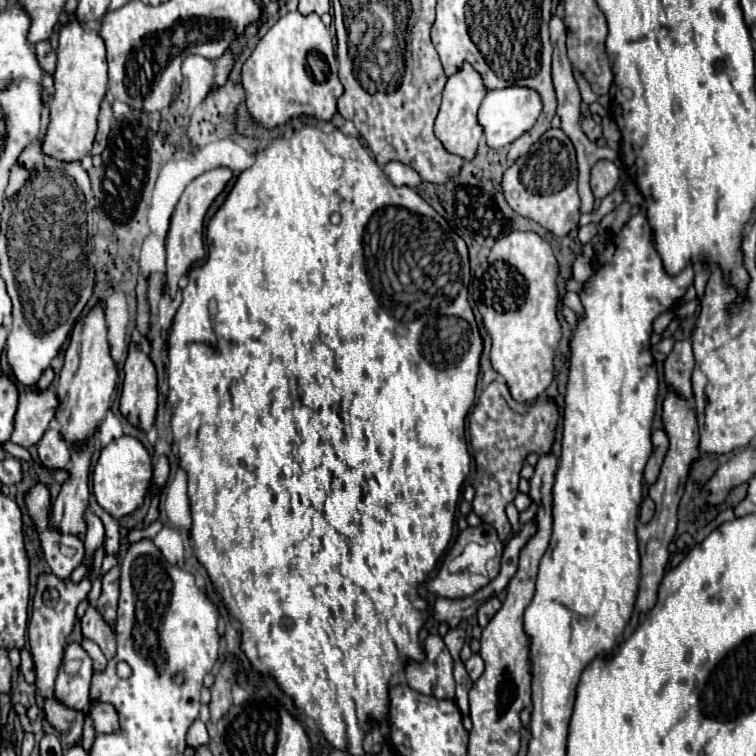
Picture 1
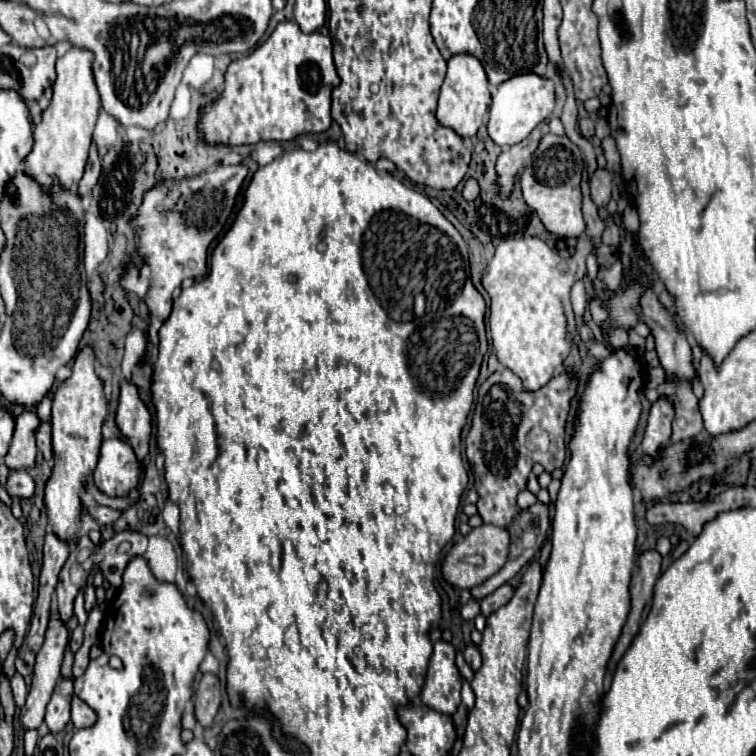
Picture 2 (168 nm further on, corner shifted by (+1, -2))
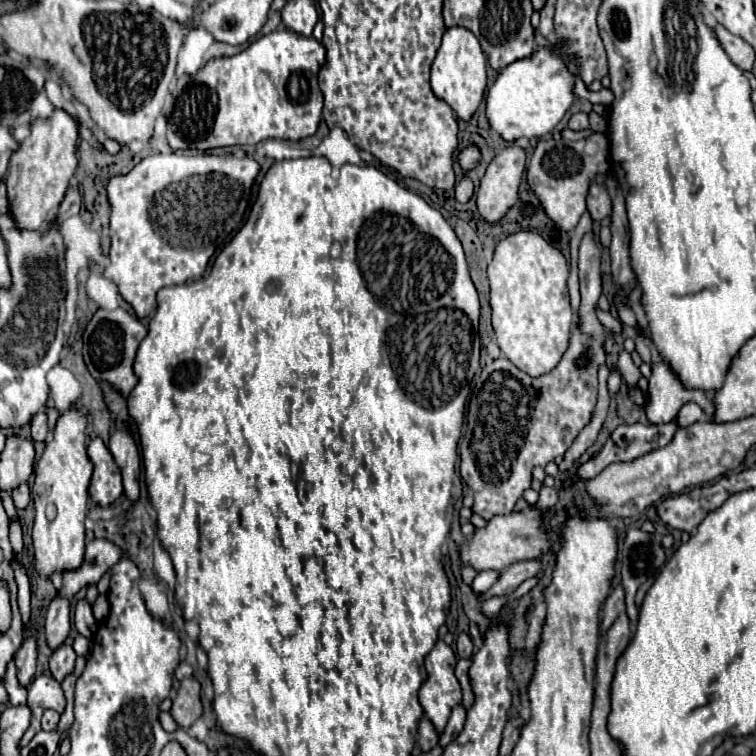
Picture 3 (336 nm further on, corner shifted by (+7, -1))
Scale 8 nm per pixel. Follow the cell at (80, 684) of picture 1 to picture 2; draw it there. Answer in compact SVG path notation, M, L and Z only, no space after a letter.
M62 678L60 686L54 690L50 704L46 708L46 726L52 734L62 732L70 722L70 696L72 696L72 678Z

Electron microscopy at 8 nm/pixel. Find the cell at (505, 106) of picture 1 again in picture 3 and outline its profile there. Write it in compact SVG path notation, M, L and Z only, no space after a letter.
M538 47L532 57L504 67L486 95L486 117L490 129L506 141L520 137L532 139L550 133L574 101L574 73L566 63L570 63L570 57L562 55L560 47L556 47L556 53Z

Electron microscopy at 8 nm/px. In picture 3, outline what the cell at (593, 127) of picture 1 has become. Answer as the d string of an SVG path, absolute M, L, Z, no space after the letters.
M574 113L568 121L568 127L572 131L582 131L582 129L588 129L588 115L586 113Z

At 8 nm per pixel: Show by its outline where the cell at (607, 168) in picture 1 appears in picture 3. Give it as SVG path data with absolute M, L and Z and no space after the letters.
M598 183L590 185L590 193L588 193L588 211L592 215L594 221L602 221L604 217L610 215L612 207L610 207L610 197L606 193L606 189Z

